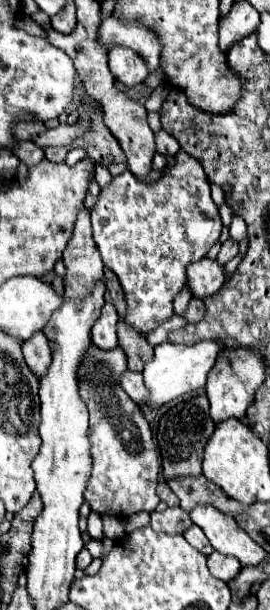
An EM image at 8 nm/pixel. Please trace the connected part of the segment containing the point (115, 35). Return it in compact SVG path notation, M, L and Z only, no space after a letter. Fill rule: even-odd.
M108 17L100 23L98 39L106 51L110 51L112 47L126 47L126 49L136 51L144 59L150 73L156 71L160 65L158 37L140 25L134 25L134 23L122 25L118 19Z

